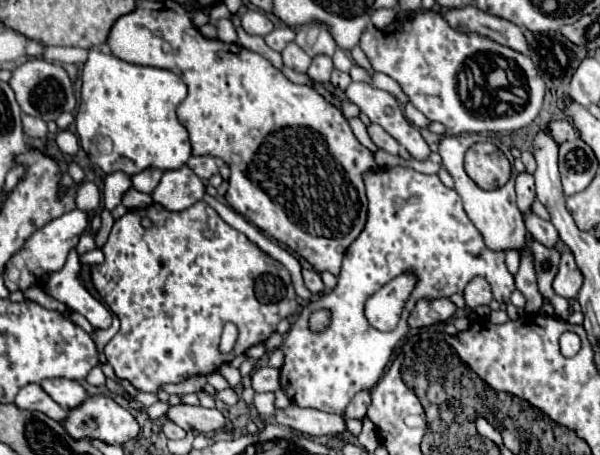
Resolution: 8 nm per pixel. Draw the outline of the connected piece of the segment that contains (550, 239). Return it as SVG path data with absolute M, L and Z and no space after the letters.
M530 211L530 215L524 215L524 223L526 223L526 229L530 231L530 235L536 241L540 241L544 247L556 247L556 243L560 241L556 227L550 221L540 219L532 211Z

